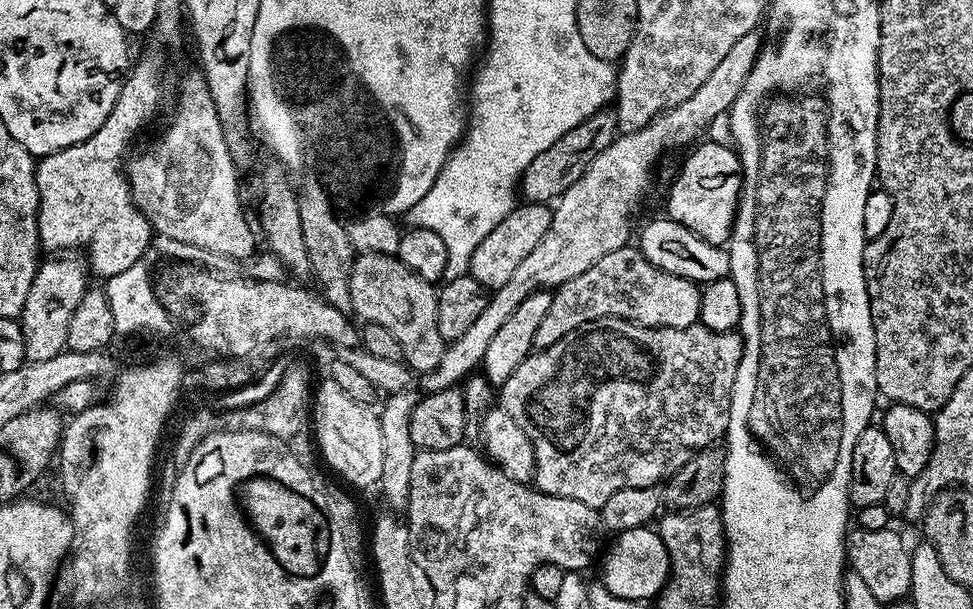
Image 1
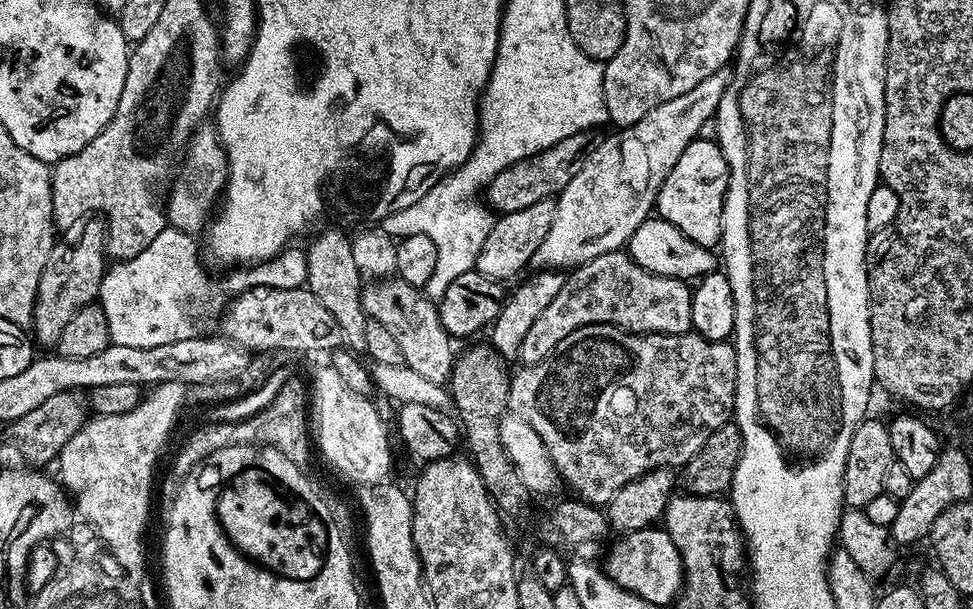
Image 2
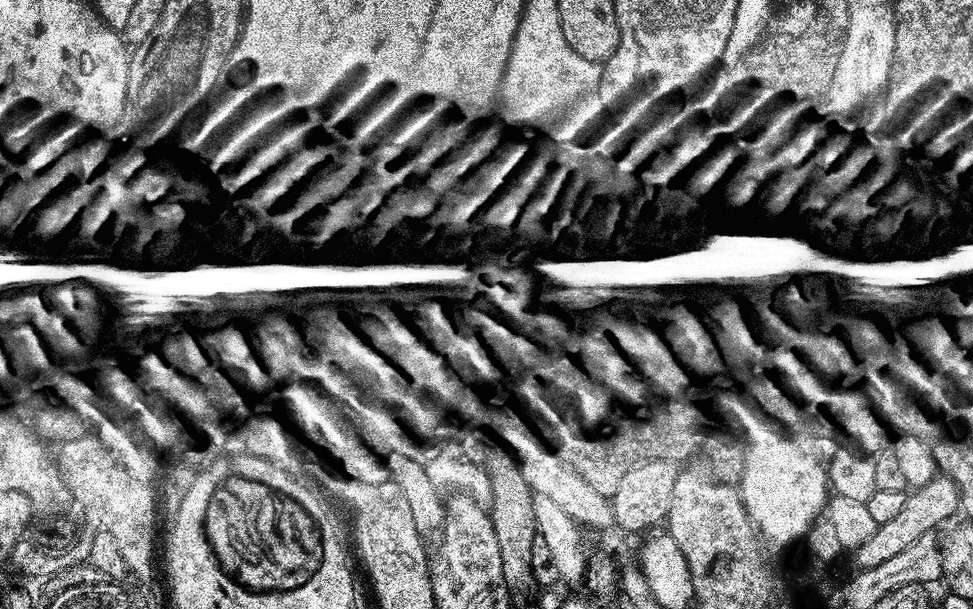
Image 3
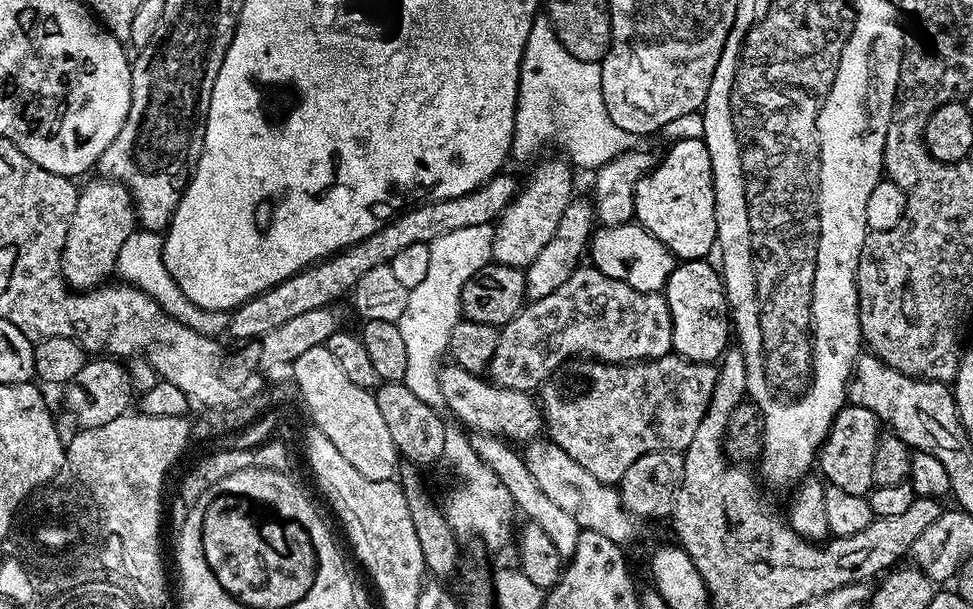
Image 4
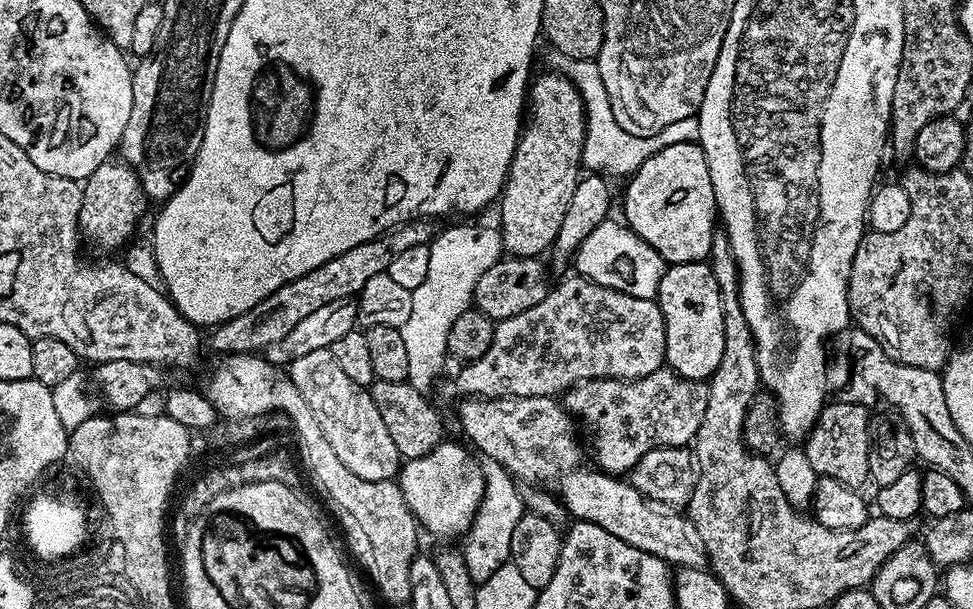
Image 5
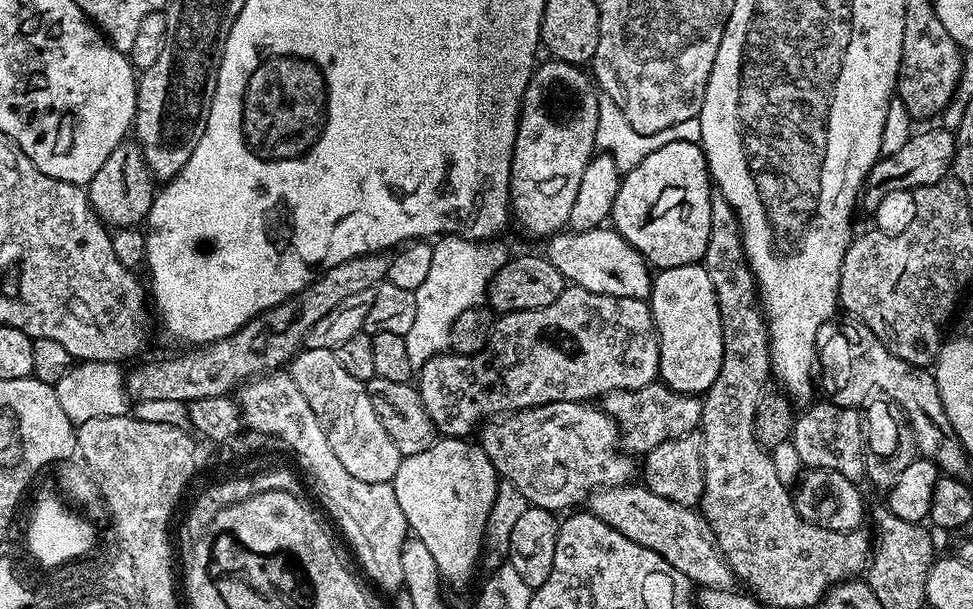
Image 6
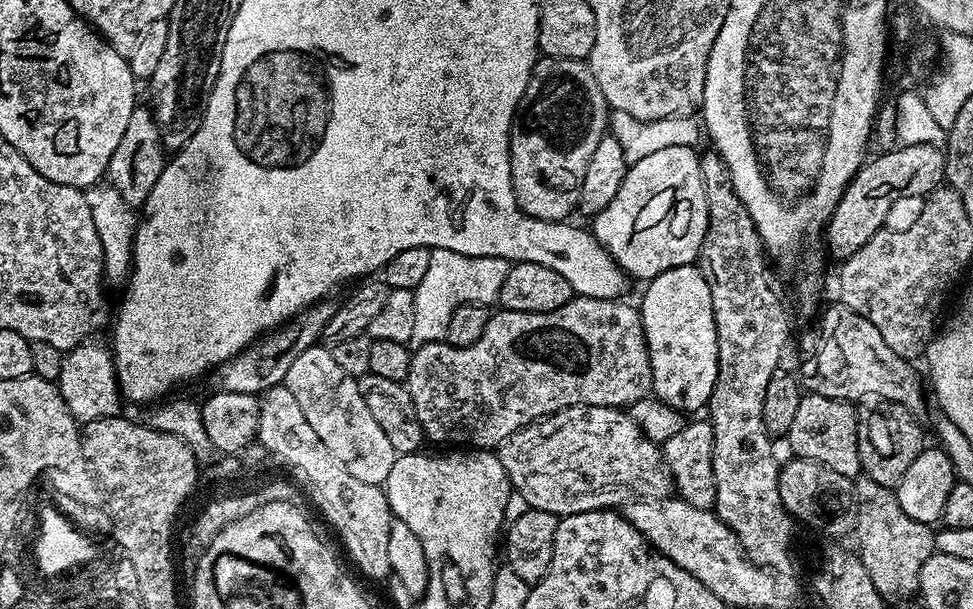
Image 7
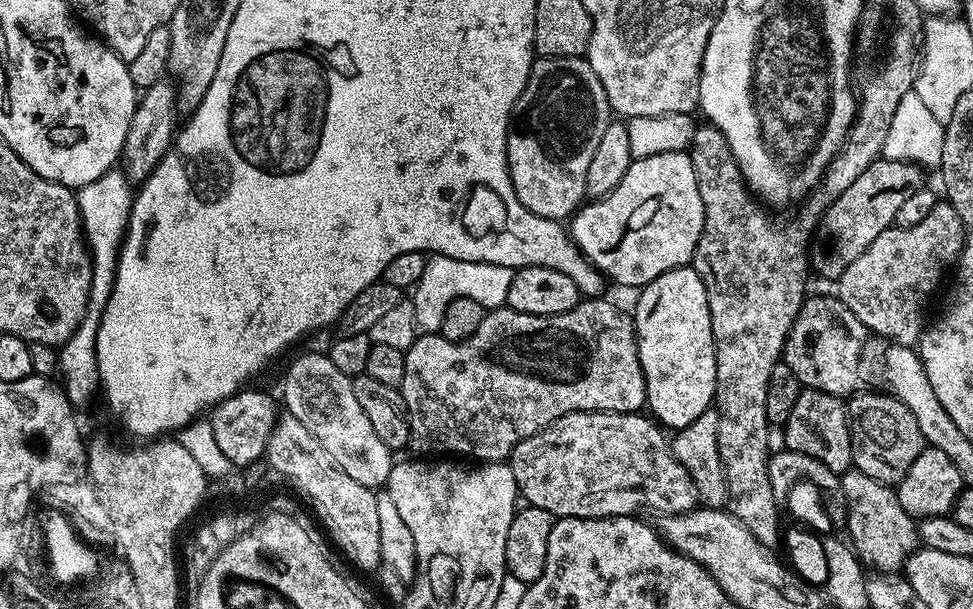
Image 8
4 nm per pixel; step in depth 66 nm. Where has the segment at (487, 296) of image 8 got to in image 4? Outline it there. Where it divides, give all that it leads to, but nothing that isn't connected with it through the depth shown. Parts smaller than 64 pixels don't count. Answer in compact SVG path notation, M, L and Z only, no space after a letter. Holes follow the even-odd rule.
M483 224L462 226L462 230L450 230L450 234L442 234L432 241L428 245L430 270L426 270L426 278L422 278L418 286L408 289L406 310L396 322L406 346L406 374L402 382L421 402L426 402L426 406L430 406L434 414L444 419L450 413L442 398L440 369L448 350L450 334L462 319L462 288L474 273L485 268L492 260L492 243L495 237L495 227L492 224Z

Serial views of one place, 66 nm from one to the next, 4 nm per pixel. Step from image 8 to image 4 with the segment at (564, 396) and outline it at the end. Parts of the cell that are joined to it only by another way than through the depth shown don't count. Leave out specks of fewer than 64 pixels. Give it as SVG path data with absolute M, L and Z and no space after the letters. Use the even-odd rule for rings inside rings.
M581 266L576 270L580 273L580 276L570 274L570 278L566 278L566 282L562 282L562 286L558 286L558 290L554 290L554 294L546 294L546 298L531 301L509 324L505 324L499 329L498 350L494 350L494 358L488 364L487 370L491 383L497 384L499 388L522 390L523 392L531 393L533 390L539 389L545 380L555 376L557 371L563 368L565 364L577 358L591 358L606 364L631 364L645 360L657 360L672 352L674 330L672 329L670 306L668 305L668 299L664 295L660 292L639 292L630 286L626 286L626 282L618 282L614 278L606 278L606 274L602 274L597 268L591 266Z

